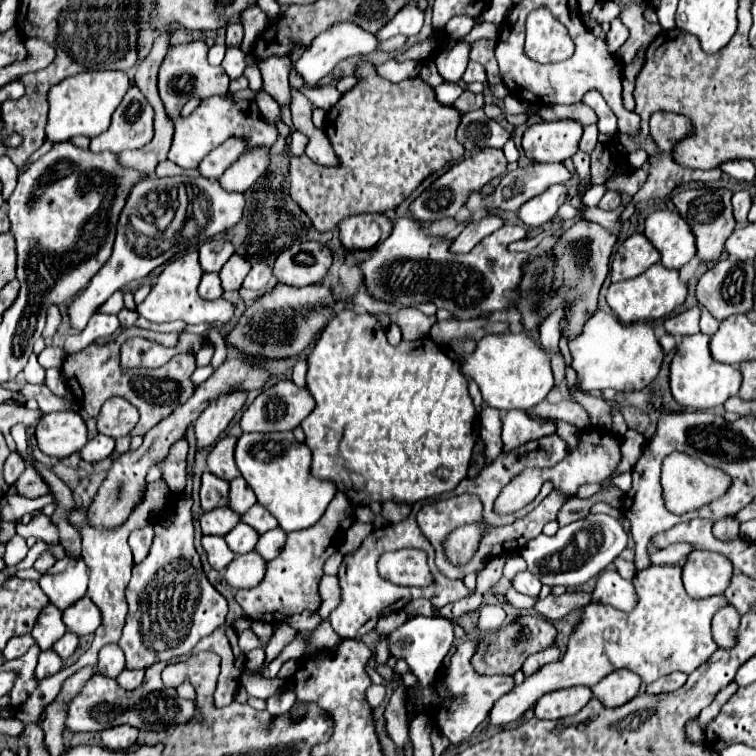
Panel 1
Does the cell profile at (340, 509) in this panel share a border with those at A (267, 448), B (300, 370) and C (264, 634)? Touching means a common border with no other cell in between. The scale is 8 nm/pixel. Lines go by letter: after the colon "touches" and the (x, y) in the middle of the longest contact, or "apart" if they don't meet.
A: touches (318, 519)
B: apart
C: touches (265, 621)

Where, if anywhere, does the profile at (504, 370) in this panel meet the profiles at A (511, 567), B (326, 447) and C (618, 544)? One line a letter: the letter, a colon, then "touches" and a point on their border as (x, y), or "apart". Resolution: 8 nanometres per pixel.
A: apart
B: touches (462, 372)
C: apart

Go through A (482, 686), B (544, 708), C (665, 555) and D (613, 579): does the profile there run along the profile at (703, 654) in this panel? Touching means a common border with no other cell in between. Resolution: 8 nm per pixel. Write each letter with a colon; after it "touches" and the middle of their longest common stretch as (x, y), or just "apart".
A: touches (499, 698)
B: touches (561, 689)
C: touches (666, 564)
D: touches (618, 607)

